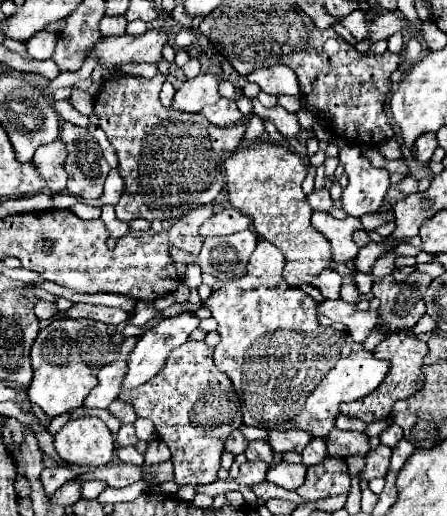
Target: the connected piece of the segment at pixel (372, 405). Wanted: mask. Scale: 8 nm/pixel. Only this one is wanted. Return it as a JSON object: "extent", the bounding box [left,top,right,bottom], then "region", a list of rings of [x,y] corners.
{"extent":[341,333,427,423],"region":[[[391,333],[389,337],[385,337],[373,351],[373,355],[377,359],[385,359],[385,361],[391,361],[391,369],[385,377],[385,381],[369,395],[369,397],[363,397],[361,401],[355,401],[355,403],[341,403],[341,413],[343,415],[349,415],[349,417],[357,417],[365,423],[373,423],[373,421],[379,421],[383,417],[389,417],[391,415],[391,409],[393,409],[393,403],[399,401],[399,399],[407,399],[411,397],[413,393],[417,393],[423,385],[423,357],[427,355],[427,343],[417,339],[417,337],[409,337],[405,333]]]}

